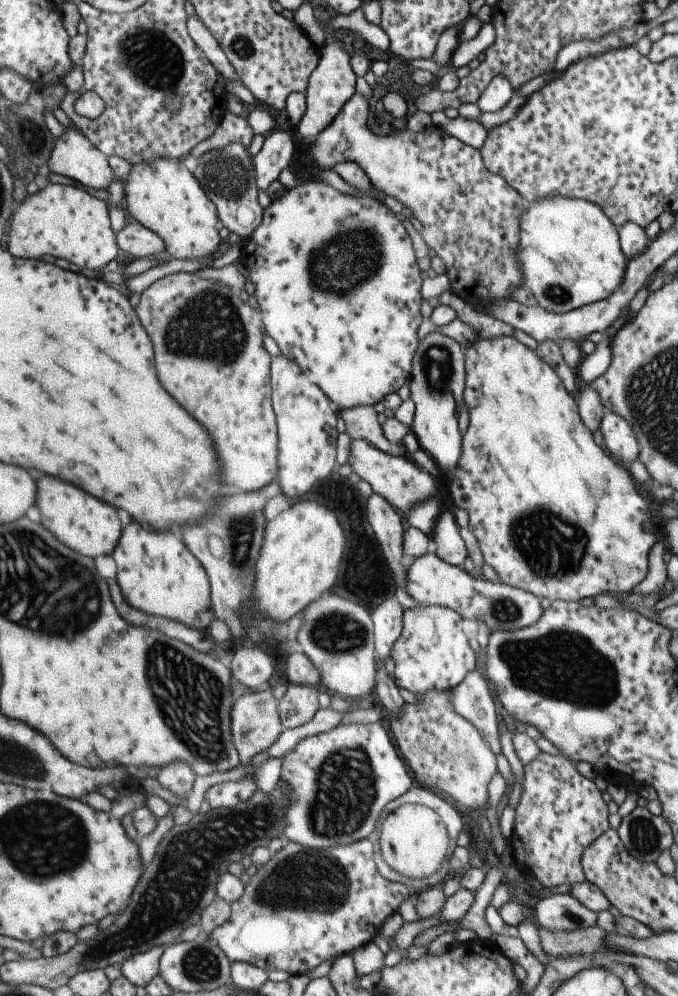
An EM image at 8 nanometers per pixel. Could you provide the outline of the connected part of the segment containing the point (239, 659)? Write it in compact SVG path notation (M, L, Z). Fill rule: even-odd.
M239 648L231 660L233 678L247 688L264 688L273 672L273 662L269 654L254 648Z

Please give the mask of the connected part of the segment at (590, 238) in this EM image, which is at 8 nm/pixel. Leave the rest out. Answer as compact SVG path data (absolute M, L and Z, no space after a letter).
M551 195L524 202L524 209L518 216L518 227L514 262L518 263L522 287L527 288L543 310L560 315L586 307L606 299L622 283L627 259L621 252L616 226L596 204L585 199Z

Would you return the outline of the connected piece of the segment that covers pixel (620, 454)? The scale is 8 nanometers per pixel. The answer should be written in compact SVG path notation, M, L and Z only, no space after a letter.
M611 411L603 413L599 432L609 456L615 456L623 467L627 468L631 461L637 459L638 444L633 429L618 414Z

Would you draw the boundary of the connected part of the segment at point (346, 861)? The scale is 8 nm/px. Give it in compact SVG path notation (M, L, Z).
M365 837L361 840L346 844L335 845L324 849L311 848L289 841L289 843L283 843L281 849L275 854L271 854L270 859L257 868L255 874L249 878L248 883L243 887L243 892L238 899L232 904L231 918L218 929L212 932L211 935L207 935L212 941L215 941L230 958L231 962L243 961L249 964L258 966L266 973L273 970L285 970L290 975L305 975L308 971L315 966L319 966L321 962L325 962L327 958L333 958L334 960L345 953L354 951L357 947L362 947L367 942L371 941L373 937L379 932L380 924L391 913L395 913L399 904L407 899L411 890L405 885L400 883L394 883L390 880L385 880L375 868L374 865L374 847L375 840L373 837Z

